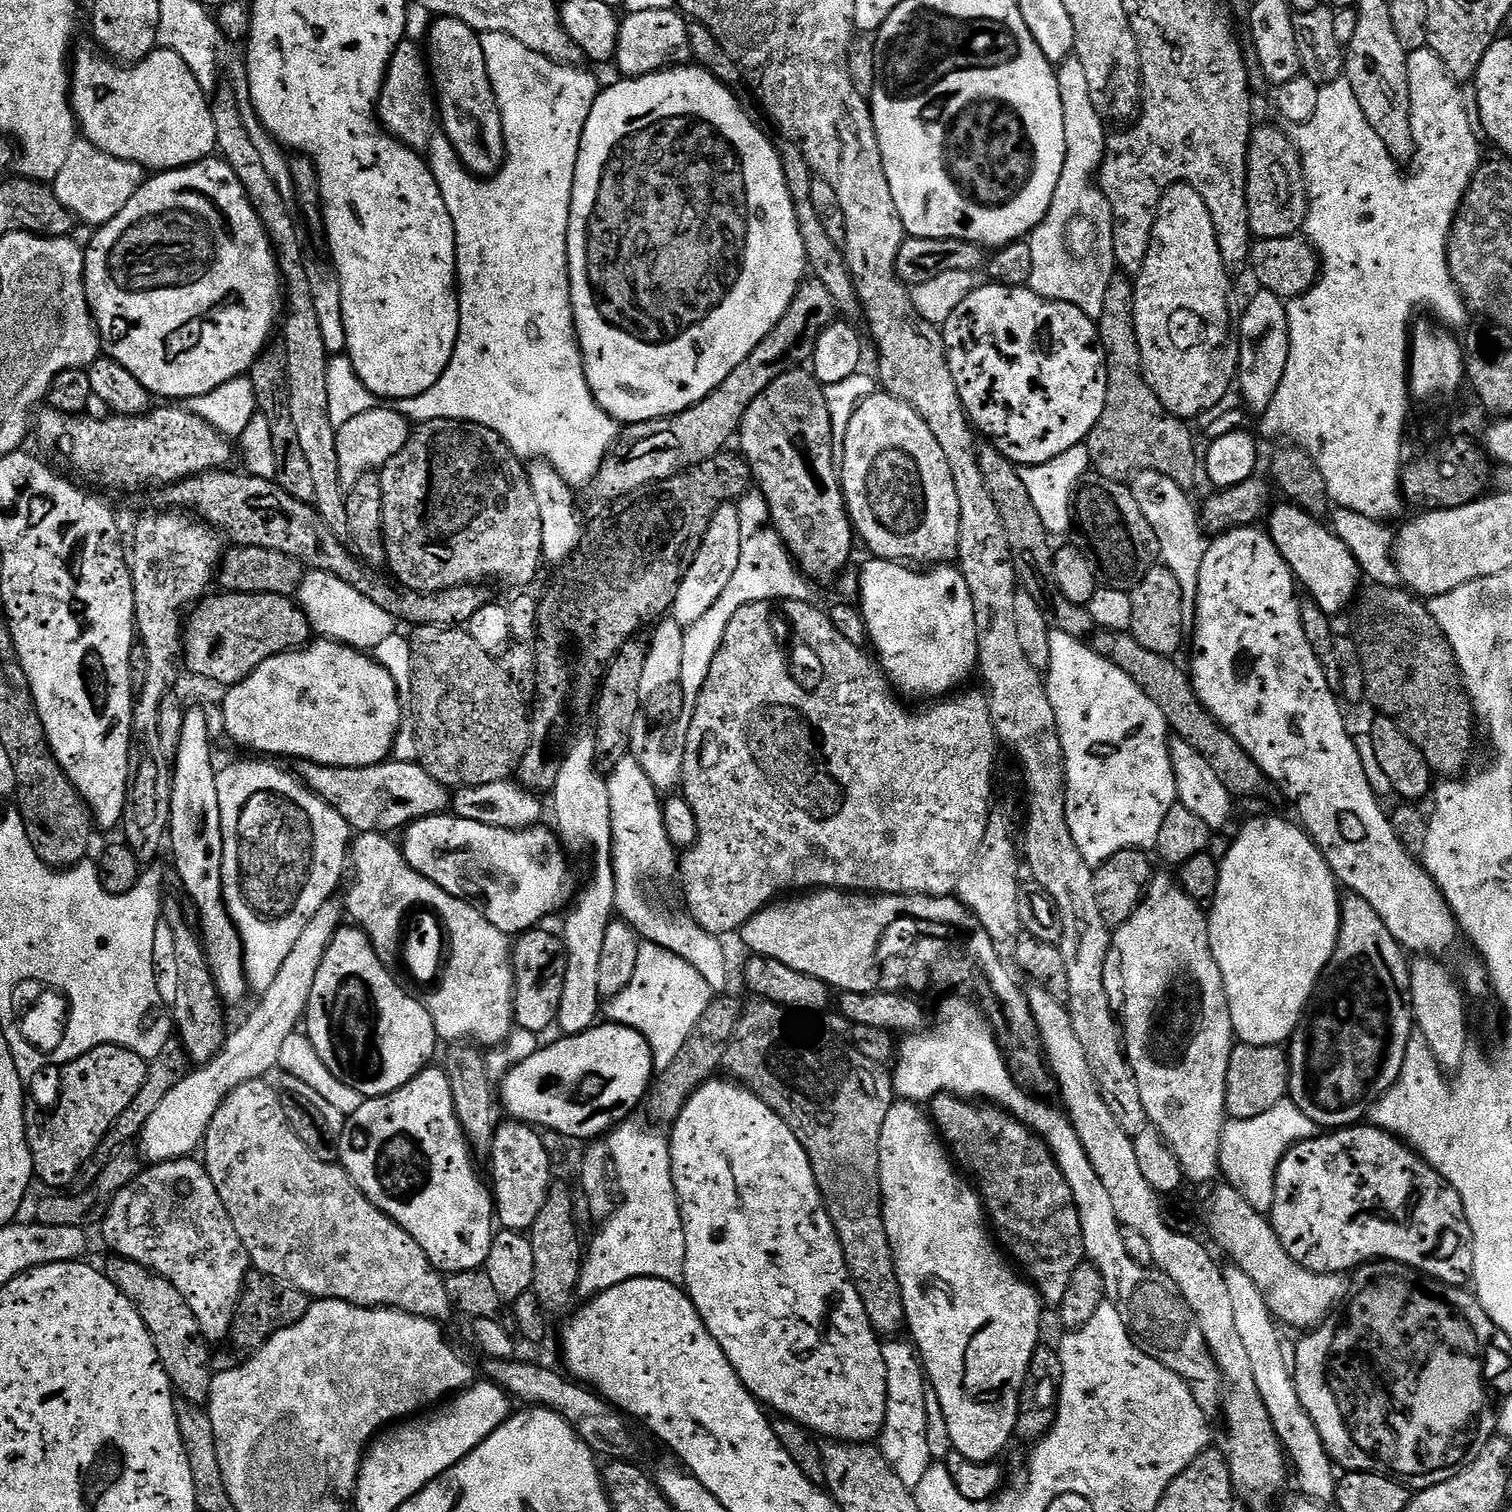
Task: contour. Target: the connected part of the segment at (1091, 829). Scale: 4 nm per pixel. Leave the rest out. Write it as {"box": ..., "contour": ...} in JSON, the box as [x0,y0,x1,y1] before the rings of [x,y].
{"box":[1046,630,1178,866],"contour":[[[1055,630],[1050,634],[1050,666],[1046,673],[1046,683],[1050,706],[1054,706],[1054,718],[1058,722],[1058,734],[1064,751],[1066,822],[1070,826],[1070,834],[1074,838],[1082,858],[1087,864],[1099,866],[1105,864],[1111,856],[1118,854],[1124,848],[1155,849],[1158,842],[1158,830],[1162,830],[1162,822],[1166,822],[1166,814],[1170,814],[1170,810],[1178,802],[1174,766],[1170,762],[1170,750],[1168,749],[1170,729],[1162,710],[1140,689],[1138,682],[1134,682],[1134,678],[1130,678],[1130,674],[1126,674],[1126,670],[1122,670],[1118,666],[1114,666],[1114,662],[1102,658],[1102,654],[1098,654],[1094,650],[1090,650],[1090,646],[1078,642],[1078,638],[1070,638],[1070,634],[1062,634]]]}

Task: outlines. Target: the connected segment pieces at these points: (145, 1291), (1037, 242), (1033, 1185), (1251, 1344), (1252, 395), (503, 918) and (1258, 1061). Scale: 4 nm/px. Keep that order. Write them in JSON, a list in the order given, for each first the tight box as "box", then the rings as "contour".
[{"box":[102,1258,214,1405],"contour":[[[112,1258],[108,1265],[103,1265],[102,1271],[138,1310],[146,1330],[152,1335],[158,1358],[170,1378],[175,1395],[191,1404],[207,1405],[214,1375],[212,1356],[208,1353],[209,1345],[198,1326],[198,1318],[194,1318],[194,1310],[186,1306],[186,1298],[182,1298],[182,1294],[178,1294],[178,1290],[174,1290],[166,1278],[133,1260]]]},{"box":[1026,54,1118,321],"contour":[[[1075,54],[1059,64],[1056,77],[1062,98],[1062,122],[1066,126],[1066,162],[1062,166],[1062,178],[1058,178],[1058,190],[1054,190],[1050,210],[1046,210],[1046,218],[1042,218],[1040,225],[1026,240],[1030,246],[1030,255],[1034,258],[1034,270],[1030,270],[1027,287],[1044,300],[1057,300],[1070,306],[1078,306],[1082,314],[1097,321],[1103,312],[1106,290],[1118,272],[1114,254],[1112,207],[1105,198],[1104,191],[1099,188],[1097,180],[1100,163],[1104,161],[1106,121],[1098,114],[1098,110],[1094,110],[1094,101],[1090,99],[1090,86],[1086,82],[1086,70]]]},{"box":[930,1092,1086,1305],"contour":[[[940,1092],[932,1099],[930,1119],[936,1125],[955,1163],[969,1177],[973,1176],[971,1179],[978,1185],[980,1199],[991,1227],[997,1233],[1000,1231],[1005,1242],[1020,1255],[1025,1268],[1023,1271],[1032,1287],[1039,1292],[1041,1301],[1045,1305],[1060,1305],[1062,1298],[1066,1298],[1066,1290],[1070,1286],[1070,1278],[1074,1278],[1074,1270],[1078,1270],[1078,1266],[1085,1263],[1086,1257],[1080,1211],[1070,1190],[1070,1182],[1066,1182],[1058,1162],[1048,1148],[1048,1143],[1040,1139],[1035,1132],[1031,1132],[1021,1120],[995,1104],[973,1102],[949,1092]]]},{"box":[1223,1265,1338,1502],"contour":[[[1229,1265],[1228,1268],[1223,1273],[1226,1278],[1226,1286],[1229,1287],[1230,1299],[1233,1302],[1234,1322],[1237,1323],[1238,1334],[1241,1335],[1242,1342],[1249,1354],[1254,1380],[1258,1385],[1258,1392],[1262,1395],[1262,1400],[1266,1402],[1267,1412],[1272,1418],[1272,1425],[1275,1426],[1275,1432],[1289,1456],[1291,1465],[1293,1462],[1296,1468],[1298,1484],[1303,1491],[1301,1493],[1317,1502],[1333,1501],[1338,1483],[1337,1473],[1334,1474],[1334,1462],[1331,1453],[1325,1450],[1316,1424],[1306,1414],[1305,1408],[1298,1398],[1290,1362],[1289,1359],[1288,1362],[1286,1360],[1273,1314],[1266,1306],[1262,1292],[1254,1284],[1254,1280],[1236,1265]]]},{"box":[1234,291,1288,414],"contour":[[[1257,291],[1257,296],[1244,308],[1244,317],[1238,324],[1240,353],[1235,353],[1234,364],[1238,377],[1238,392],[1248,408],[1262,414],[1270,406],[1288,361],[1288,310],[1285,301],[1272,292]]]},{"box":[402,814,578,938],"contour":[[[455,814],[423,816],[403,829],[402,851],[406,862],[414,870],[421,872],[430,882],[459,900],[471,898],[478,902],[484,917],[490,923],[498,926],[498,930],[508,933],[509,937],[515,938],[529,928],[543,925],[543,920],[554,915],[559,908],[567,909],[578,888],[578,884],[572,881],[572,872],[568,869],[568,860],[563,856],[565,853],[557,833],[551,827],[544,827],[510,830],[464,820]]]},{"box":[1225,1043,1291,1120],"contour":[[[1237,1043],[1230,1054],[1230,1066],[1226,1074],[1225,1113],[1234,1120],[1249,1120],[1258,1118],[1258,1114],[1266,1114],[1266,1110],[1278,1106],[1278,1102],[1289,1095],[1291,1073],[1290,1056],[1283,1047]]]}]

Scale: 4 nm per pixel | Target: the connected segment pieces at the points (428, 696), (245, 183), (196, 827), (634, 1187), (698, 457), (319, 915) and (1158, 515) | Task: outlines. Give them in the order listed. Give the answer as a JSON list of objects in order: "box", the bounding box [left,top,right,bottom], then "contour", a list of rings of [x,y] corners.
[{"box":[410,624,532,790],"contour":[[[422,624],[413,627],[411,632],[413,692],[412,705],[410,708],[412,712],[416,711],[414,725],[417,746],[420,749],[418,763],[420,763],[435,780],[442,782],[445,788],[449,790],[477,788],[478,786],[486,786],[490,782],[502,782],[503,780],[509,779],[509,777],[519,769],[522,758],[528,753],[528,747],[532,745],[532,718],[529,705],[527,708],[527,706],[524,705],[523,698],[520,697],[521,689],[505,674],[501,661],[497,659],[493,653],[482,650],[482,646],[478,646],[478,642],[474,642],[474,638],[464,628],[440,628],[436,624]]]},{"box":[210,87,350,538],"contour":[[[221,87],[219,91],[211,97],[210,103],[212,106],[212,117],[214,118],[214,130],[216,131],[216,146],[219,152],[219,155],[225,160],[229,166],[234,170],[234,174],[238,174],[238,178],[242,182],[242,186],[246,190],[246,194],[250,198],[250,202],[256,208],[256,213],[258,214],[260,221],[264,223],[264,228],[268,232],[269,238],[272,239],[272,247],[276,249],[276,261],[280,267],[280,278],[282,281],[282,292],[286,297],[286,316],[288,312],[288,318],[284,322],[284,341],[282,341],[282,347],[284,353],[286,354],[286,374],[288,375],[288,385],[290,386],[290,414],[294,418],[294,427],[298,434],[298,439],[300,445],[302,446],[302,451],[306,454],[306,459],[310,466],[310,471],[312,477],[314,477],[314,494],[316,499],[314,501],[314,507],[316,513],[324,519],[326,526],[330,526],[330,530],[334,530],[334,534],[341,538],[350,537],[350,526],[346,522],[346,491],[343,488],[343,474],[339,466],[338,460],[338,438],[336,437],[337,429],[333,427],[331,418],[330,418],[330,405],[329,405],[329,395],[327,394],[327,368],[328,361],[330,359],[330,351],[328,352],[329,341],[326,339],[326,328],[325,325],[318,322],[318,317],[316,311],[314,310],[314,294],[310,290],[310,278],[308,277],[309,265],[304,264],[304,248],[300,245],[300,236],[296,233],[296,224],[292,221],[292,212],[288,209],[289,201],[284,197],[284,195],[278,190],[278,186],[274,186],[274,182],[270,178],[270,174],[266,174],[266,166],[262,166],[262,154],[258,154],[258,150],[254,146],[254,142],[250,142],[250,134],[246,130],[246,126],[242,122],[242,114],[240,109],[242,107],[241,101],[236,101],[236,96],[231,92],[230,89]]]},{"box":[170,707,250,1005],"contour":[[[189,707],[184,713],[182,738],[178,738],[178,754],[172,770],[172,813],[170,814],[170,848],[176,863],[176,876],[192,899],[200,915],[198,935],[225,1005],[240,1004],[250,989],[244,969],[242,938],[234,926],[224,901],[222,858],[224,839],[220,825],[220,799],[216,777],[217,765],[212,765],[212,740],[208,737],[208,716],[200,708]]]},{"box":[578,1118,686,1298],"contour":[[[629,1118],[623,1120],[618,1127],[612,1129],[610,1135],[607,1137],[606,1143],[608,1152],[612,1155],[614,1166],[617,1167],[618,1178],[620,1179],[620,1195],[622,1197],[620,1207],[617,1212],[613,1214],[608,1220],[603,1221],[599,1225],[600,1233],[592,1240],[592,1245],[587,1245],[586,1255],[582,1260],[582,1267],[580,1269],[580,1287],[578,1289],[579,1295],[584,1298],[591,1298],[598,1292],[605,1292],[608,1288],[618,1286],[627,1280],[634,1278],[658,1278],[665,1280],[671,1284],[683,1285],[684,1283],[684,1263],[686,1262],[686,1234],[684,1233],[684,1223],[680,1217],[680,1203],[676,1197],[674,1190],[674,1182],[672,1181],[672,1163],[670,1162],[670,1140],[667,1135],[664,1136],[656,1128],[651,1128],[644,1120],[636,1120],[637,1118]]]},{"box":[590,278,837,502],"contour":[[[808,278],[794,294],[786,314],[754,346],[754,350],[730,374],[726,374],[726,382],[722,382],[706,398],[699,400],[694,406],[682,410],[673,416],[663,416],[661,420],[648,420],[644,424],[631,425],[630,432],[636,436],[644,436],[633,442],[629,448],[613,447],[608,457],[602,462],[598,474],[592,480],[590,491],[603,502],[618,500],[620,497],[636,492],[639,488],[647,488],[660,480],[669,480],[691,468],[693,464],[701,464],[718,453],[725,451],[728,444],[733,443],[739,433],[740,423],[754,398],[774,382],[783,372],[791,372],[807,365],[812,359],[818,338],[822,330],[837,319],[834,298],[830,298],[830,290],[822,286],[814,278]]]},{"box":[138,898,344,1165],"contour":[[[331,898],[320,906],[282,963],[270,990],[259,993],[257,1000],[260,1001],[245,1018],[244,1024],[238,1025],[233,1032],[231,1029],[219,1054],[208,1064],[189,1071],[182,1082],[166,1094],[166,1099],[154,1109],[154,1114],[150,1114],[150,1122],[146,1122],[138,1137],[139,1155],[149,1165],[191,1157],[195,1153],[192,1151],[203,1145],[206,1130],[224,1099],[238,1086],[265,1079],[269,1075],[267,1072],[277,1071],[283,1043],[297,1031],[296,1026],[299,1022],[301,1025],[307,1015],[314,980],[334,934],[343,923],[342,918],[344,904],[341,899]]]},{"box":[1130,472,1209,626],"contour":[[[1137,472],[1131,477],[1130,487],[1138,510],[1146,514],[1146,522],[1150,522],[1154,534],[1158,534],[1163,567],[1168,568],[1170,574],[1178,578],[1178,586],[1182,586],[1182,622],[1185,626],[1195,625],[1198,578],[1202,574],[1202,558],[1209,546],[1206,533],[1198,523],[1197,505],[1195,508],[1189,493],[1166,474]]]}]

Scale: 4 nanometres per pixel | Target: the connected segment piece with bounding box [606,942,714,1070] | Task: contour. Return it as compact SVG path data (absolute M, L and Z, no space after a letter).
M644 942L638 950L634 978L607 1001L606 1016L608 1012L609 1021L638 1030L652 1048L653 1069L663 1070L674 1062L713 999L714 993L706 978L702 978L686 958L678 958L678 954L662 946Z

